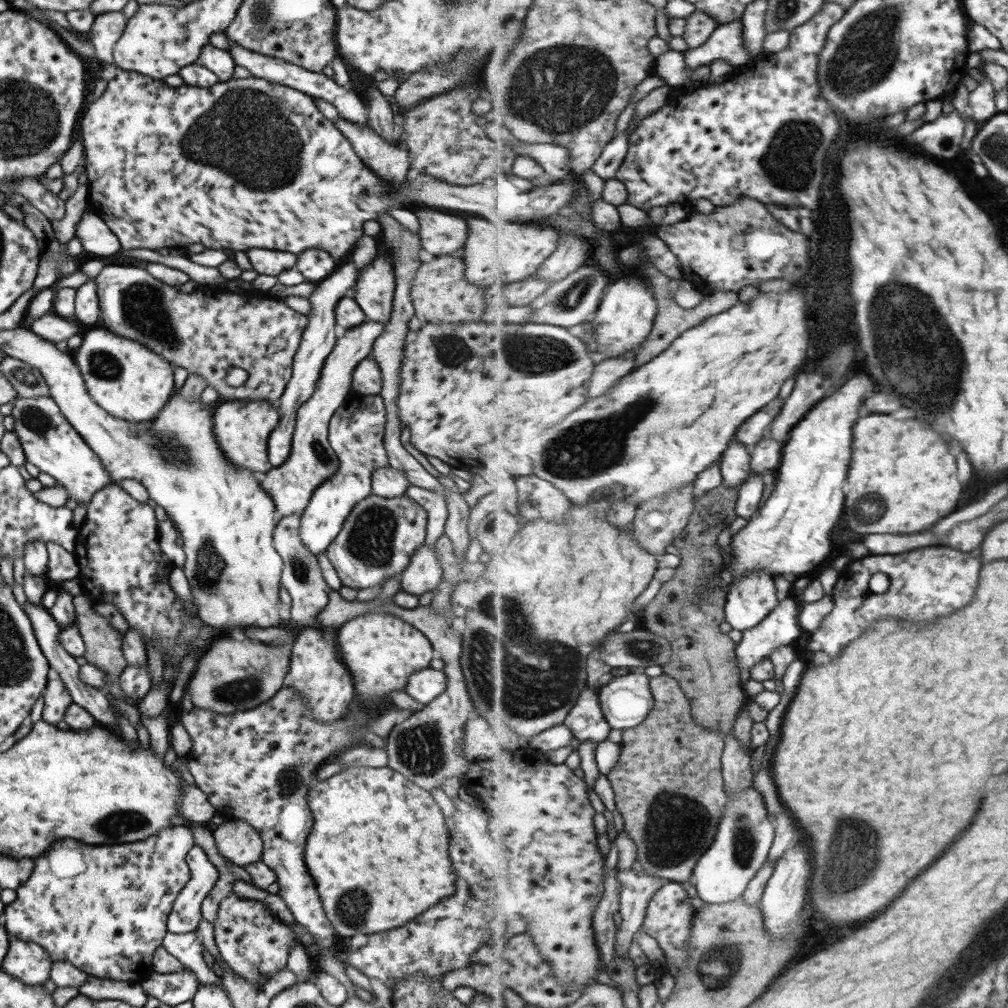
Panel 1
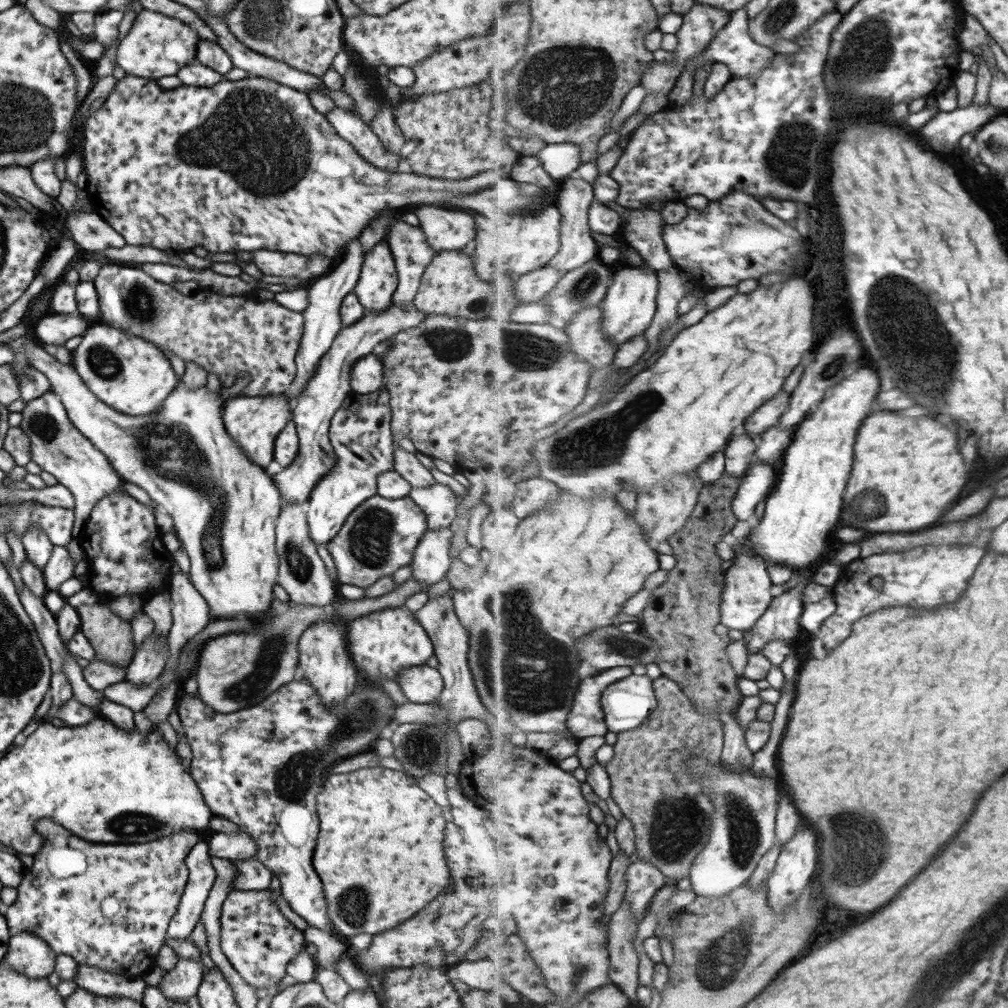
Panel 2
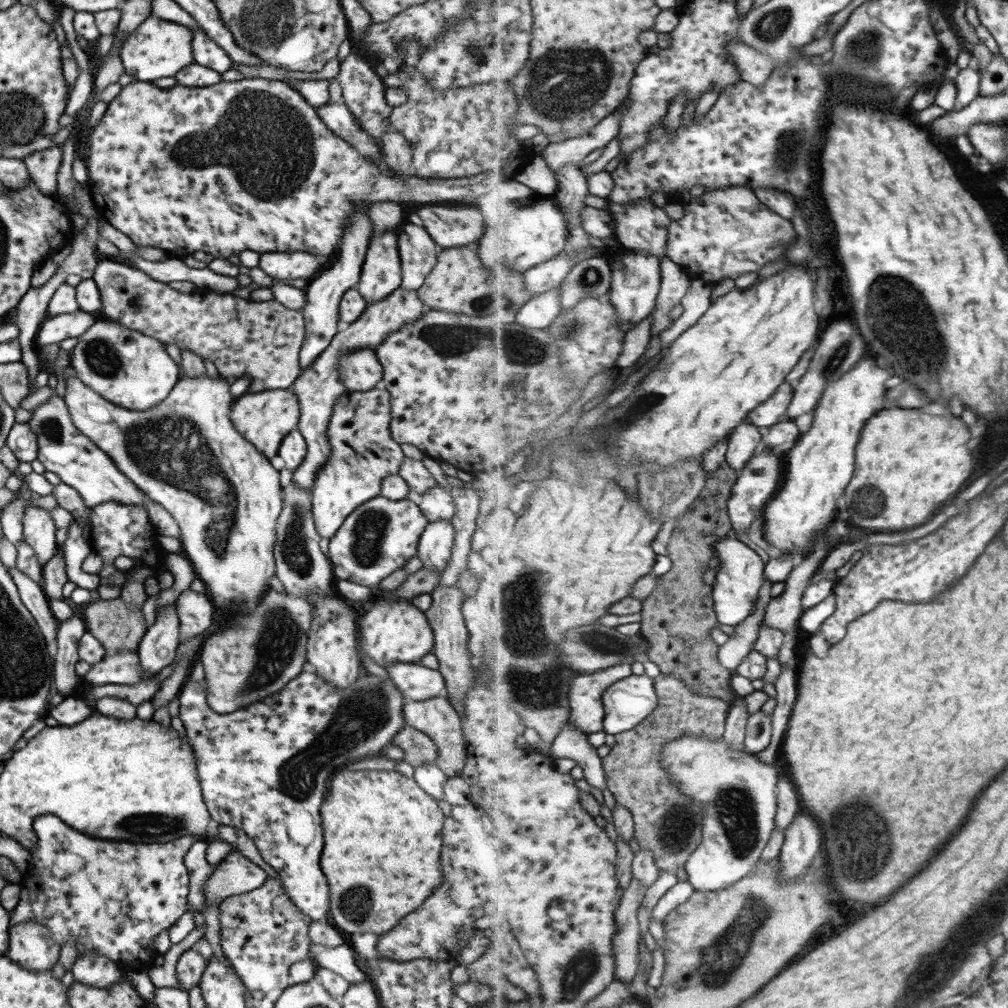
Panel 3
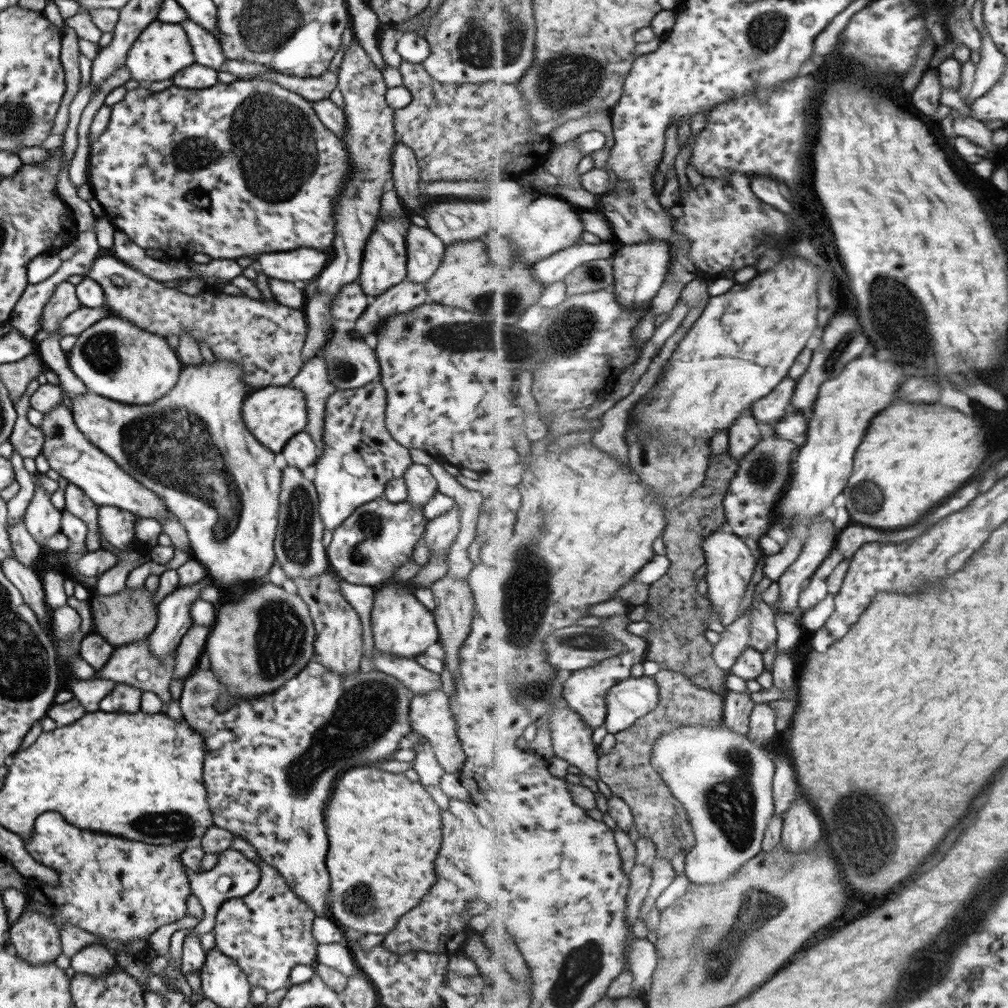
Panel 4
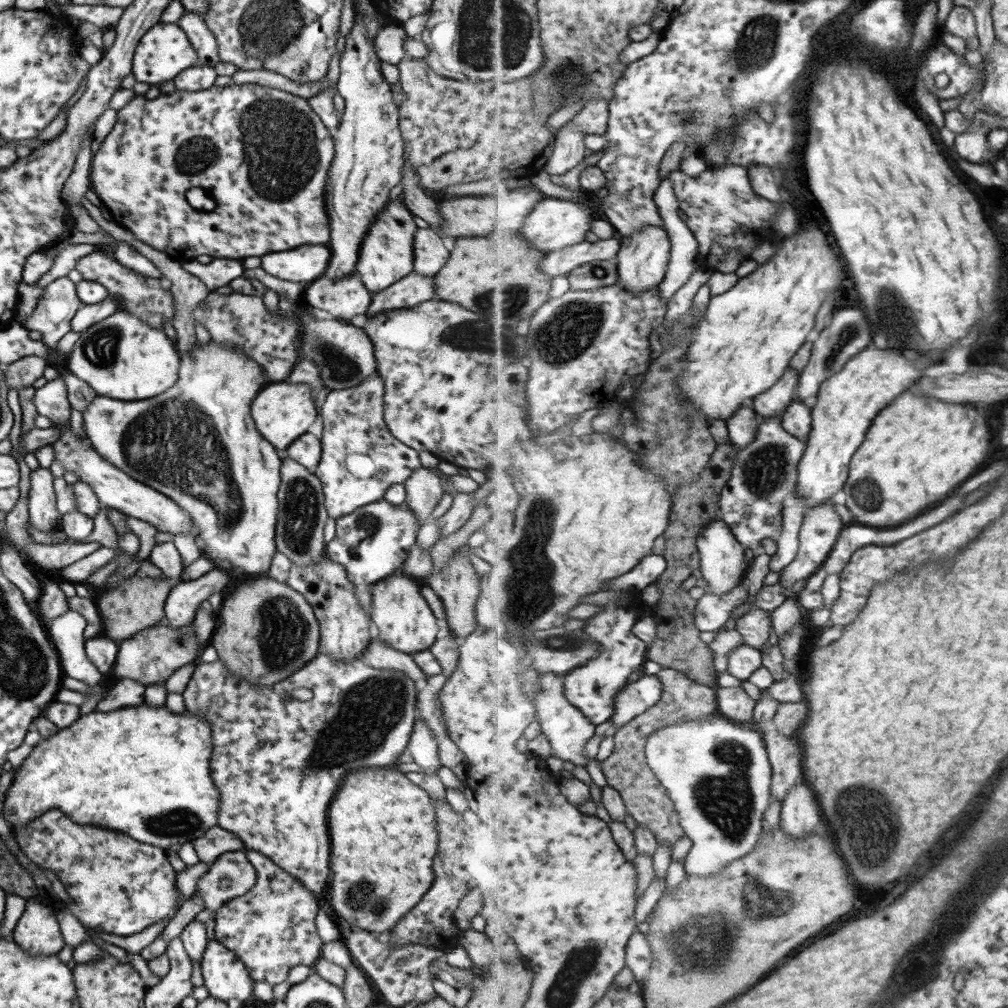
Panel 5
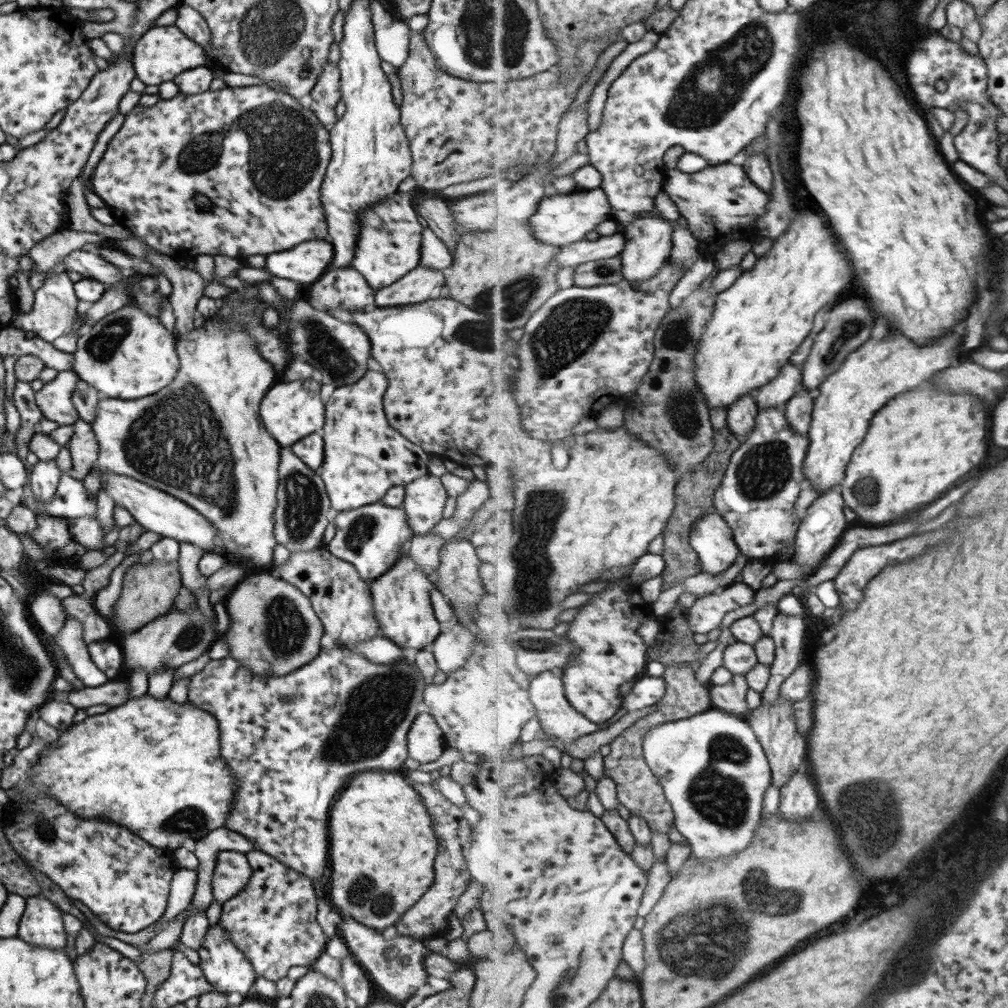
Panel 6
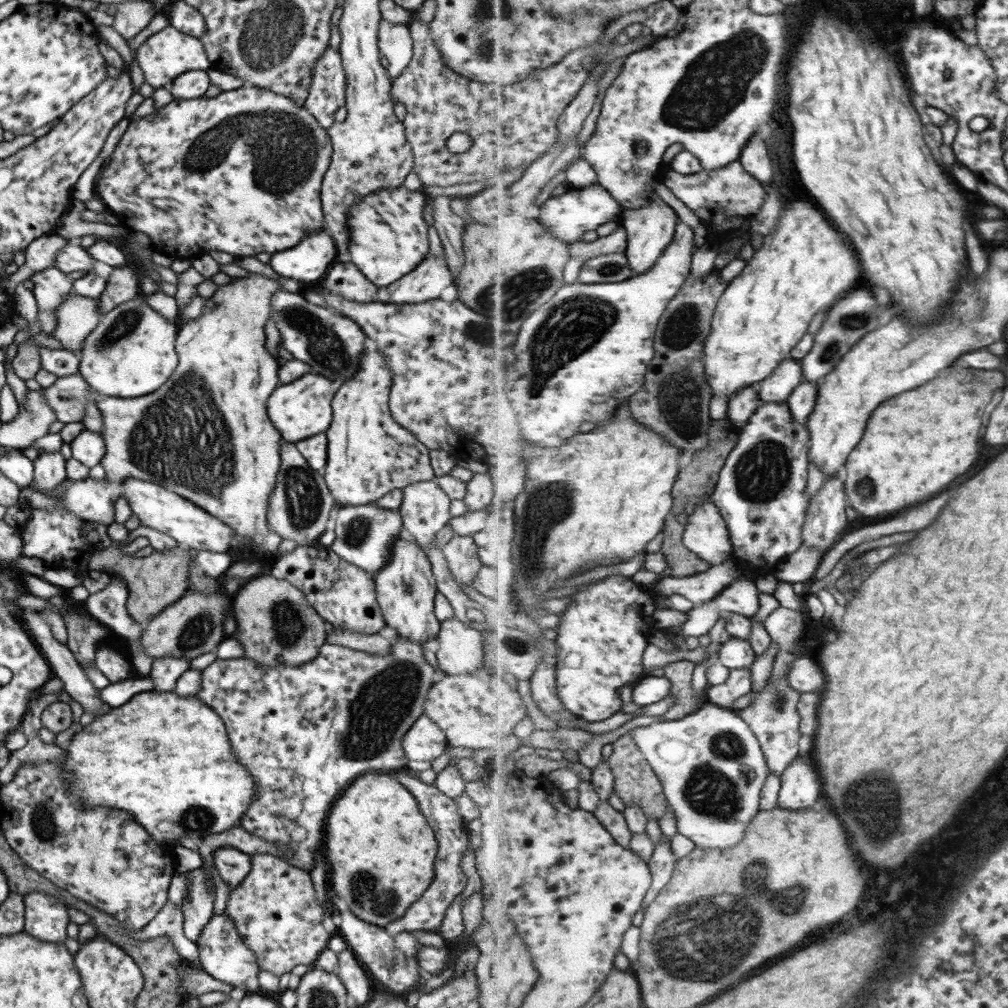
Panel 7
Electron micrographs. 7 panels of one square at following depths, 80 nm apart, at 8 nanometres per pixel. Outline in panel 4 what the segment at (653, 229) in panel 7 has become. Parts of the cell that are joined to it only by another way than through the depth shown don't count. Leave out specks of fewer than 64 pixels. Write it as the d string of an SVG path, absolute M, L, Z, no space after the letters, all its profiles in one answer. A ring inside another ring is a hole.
M652 240L637 244L619 244L614 259L614 289L625 306L644 309L660 292L666 282L672 262L670 240Z

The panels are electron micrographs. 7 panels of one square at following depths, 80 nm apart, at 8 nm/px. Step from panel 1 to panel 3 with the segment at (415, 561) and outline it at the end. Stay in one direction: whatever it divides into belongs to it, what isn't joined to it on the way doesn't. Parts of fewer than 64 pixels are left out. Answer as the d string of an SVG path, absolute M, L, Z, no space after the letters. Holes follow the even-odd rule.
M450 519L436 520L425 525L416 549L422 567L435 569L440 574L449 560L453 532Z

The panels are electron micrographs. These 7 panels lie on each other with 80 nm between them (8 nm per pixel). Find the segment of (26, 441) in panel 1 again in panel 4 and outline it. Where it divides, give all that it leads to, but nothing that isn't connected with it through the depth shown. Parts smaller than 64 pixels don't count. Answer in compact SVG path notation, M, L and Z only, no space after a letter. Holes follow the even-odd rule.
M62 404L43 414L43 422L39 428L44 434L41 454L45 457L49 470L55 470L60 478L67 480L68 484L75 484L98 508L113 506L135 517L158 522L165 518L175 519L169 510L165 510L163 502L155 496L155 493L143 488L139 482L125 474L112 458L103 454L80 430L77 430L71 412Z

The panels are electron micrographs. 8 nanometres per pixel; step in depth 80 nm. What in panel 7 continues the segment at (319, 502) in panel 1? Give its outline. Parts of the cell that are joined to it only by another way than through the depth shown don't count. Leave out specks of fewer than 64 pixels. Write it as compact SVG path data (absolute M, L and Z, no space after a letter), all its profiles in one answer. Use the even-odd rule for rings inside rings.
M369 344L360 354L356 374L344 381L331 399L332 422L324 432L327 444L323 480L334 504L339 507L373 504L391 490L402 490L409 484L435 478L429 462L428 448L415 439L406 428L398 425L391 416L388 407L391 383L392 374L386 367L385 359Z

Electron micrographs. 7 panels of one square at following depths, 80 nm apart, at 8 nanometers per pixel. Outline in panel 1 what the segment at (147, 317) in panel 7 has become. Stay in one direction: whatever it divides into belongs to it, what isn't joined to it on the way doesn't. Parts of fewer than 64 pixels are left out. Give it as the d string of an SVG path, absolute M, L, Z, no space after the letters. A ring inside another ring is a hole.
M100 325L83 329L81 344L71 352L86 391L106 413L129 422L151 421L175 392L170 362L137 341L110 333Z

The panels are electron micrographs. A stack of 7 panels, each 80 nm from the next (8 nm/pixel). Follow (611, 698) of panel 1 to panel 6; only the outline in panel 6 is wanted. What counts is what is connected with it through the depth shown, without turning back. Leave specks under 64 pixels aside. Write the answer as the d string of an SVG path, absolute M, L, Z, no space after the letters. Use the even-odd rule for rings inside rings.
M643 674L624 697L623 708L628 712L657 705L665 696L668 684L661 676Z

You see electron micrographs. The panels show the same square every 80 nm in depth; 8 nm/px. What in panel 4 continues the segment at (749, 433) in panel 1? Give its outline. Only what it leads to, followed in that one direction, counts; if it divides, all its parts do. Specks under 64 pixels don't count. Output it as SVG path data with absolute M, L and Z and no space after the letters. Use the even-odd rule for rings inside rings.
M785 378L785 382L781 382L781 386L773 390L773 394L769 394L769 398L761 398L761 402L753 406L754 417L765 424L775 425L779 422L792 410L795 384L797 382L793 378Z

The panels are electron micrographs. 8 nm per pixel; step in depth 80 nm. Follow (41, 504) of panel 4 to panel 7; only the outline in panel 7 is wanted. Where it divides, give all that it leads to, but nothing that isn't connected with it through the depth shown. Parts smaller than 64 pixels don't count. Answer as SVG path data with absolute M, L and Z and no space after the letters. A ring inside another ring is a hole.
M59 451L38 454L32 461L32 486L47 494L65 480L65 459Z

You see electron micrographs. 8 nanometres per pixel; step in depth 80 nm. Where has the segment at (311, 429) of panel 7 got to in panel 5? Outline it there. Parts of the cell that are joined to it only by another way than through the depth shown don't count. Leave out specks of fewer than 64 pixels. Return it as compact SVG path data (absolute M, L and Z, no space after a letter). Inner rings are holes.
M287 381L267 384L260 389L251 401L250 413L258 433L277 450L286 449L293 440L307 433L307 428L315 422L315 416L318 414L310 386Z

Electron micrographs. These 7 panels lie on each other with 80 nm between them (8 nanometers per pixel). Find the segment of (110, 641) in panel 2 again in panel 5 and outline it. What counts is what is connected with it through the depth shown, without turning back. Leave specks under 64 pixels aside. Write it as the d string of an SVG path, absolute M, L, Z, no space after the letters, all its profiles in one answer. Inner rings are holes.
M139 570L130 574L111 590L94 601L95 608L102 621L103 634L107 639L118 643L132 637L133 633L139 633L141 629L156 625L163 621L163 602L167 598L172 586L168 578L161 575L159 580L151 579L143 575Z

